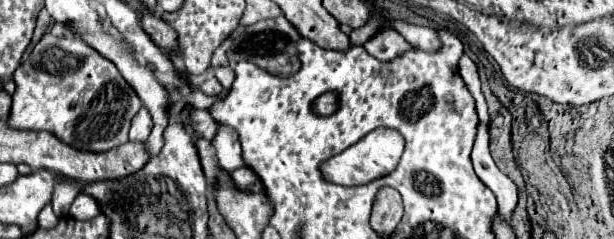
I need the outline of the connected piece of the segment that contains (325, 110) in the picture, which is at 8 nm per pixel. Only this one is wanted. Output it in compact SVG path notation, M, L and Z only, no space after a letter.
M325 92L323 96L319 96L319 98L313 102L311 110L313 110L317 116L329 116L329 114L333 114L333 112L337 110L337 106L339 106L338 92Z

